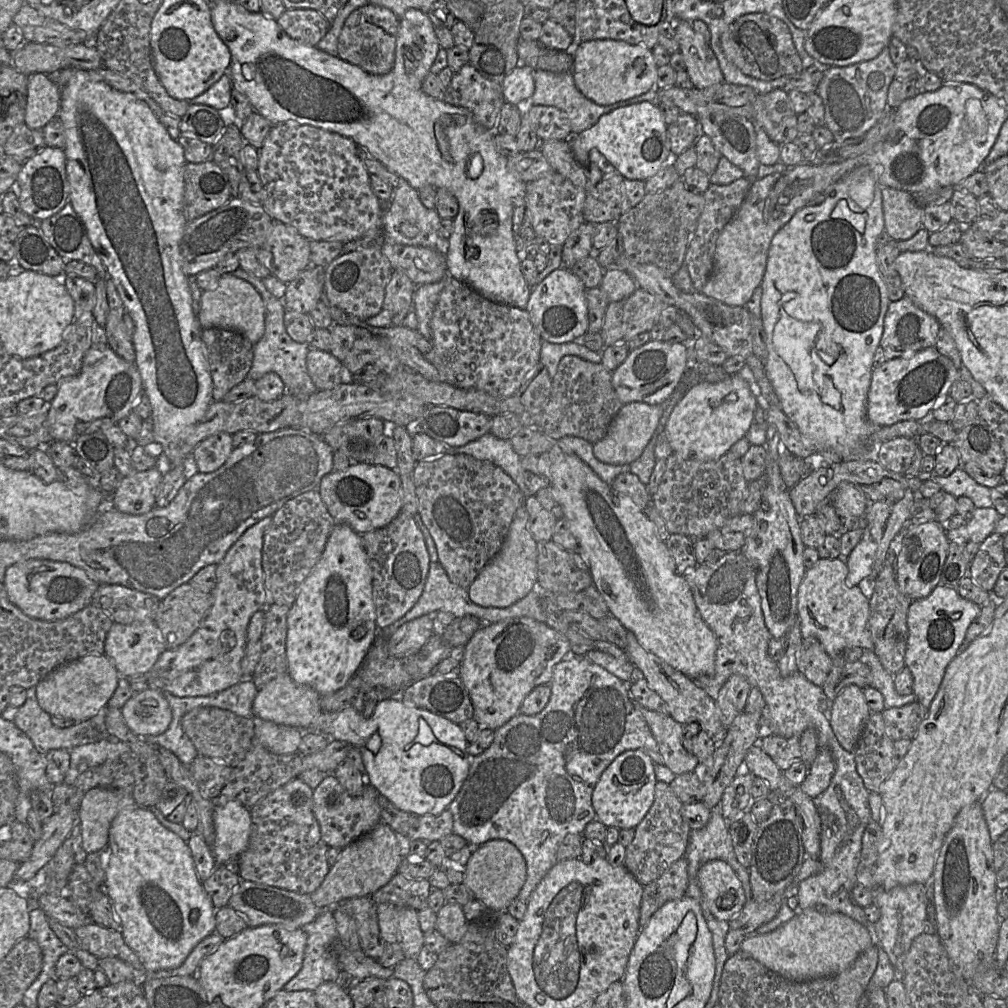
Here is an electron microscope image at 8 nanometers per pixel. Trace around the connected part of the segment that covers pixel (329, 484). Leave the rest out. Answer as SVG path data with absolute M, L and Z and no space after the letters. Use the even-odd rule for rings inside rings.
M352 463L346 470L333 471L323 476L318 492L335 522L347 524L359 535L387 526L402 510L400 476L381 465Z

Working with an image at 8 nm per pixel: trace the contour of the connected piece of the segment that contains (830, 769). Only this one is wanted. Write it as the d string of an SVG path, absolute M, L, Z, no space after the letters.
M819 748L817 756L809 766L806 778L800 784L801 790L810 798L817 798L829 786L835 772L835 763L827 748Z

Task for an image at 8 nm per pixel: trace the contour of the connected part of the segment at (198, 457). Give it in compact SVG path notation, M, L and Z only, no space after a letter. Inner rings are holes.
M219 432L201 441L193 450L198 472L210 473L220 468L233 449L232 436Z

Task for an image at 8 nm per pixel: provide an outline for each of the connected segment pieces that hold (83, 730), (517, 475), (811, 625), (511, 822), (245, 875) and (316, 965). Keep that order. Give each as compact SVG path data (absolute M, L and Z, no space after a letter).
M32 686L31 689L27 689L26 701L18 708L13 722L30 738L37 751L46 755L52 749L67 749L71 751L78 745L97 742L104 737L108 737L104 724L106 714L107 708L104 707L88 720L76 722L75 725L67 728L56 727L51 721L52 716L40 707L36 697L36 686Z
M487 433L462 447L452 449L456 453L466 453L476 459L499 466L516 482L525 500L532 496L521 471L522 457L515 452L509 440Z
M843 557L820 558L805 576L798 588L798 619L802 638L814 637L820 641L826 653L833 659L850 647L874 650L869 630L869 598L855 585L848 586L848 566Z
M598 650L589 651L585 656L569 656L557 663L549 683L551 694L547 705L536 715L516 714L508 722L494 731L494 739L490 746L481 754L471 757L468 775L458 794L448 806L453 816L453 833L463 837L473 848L493 839L503 839L517 847L526 862L526 879L516 899L527 902L531 893L547 872L558 862L557 849L567 834L582 834L586 825L596 818L592 806L592 792L603 771L621 753L628 750L643 750L656 764L663 764L662 756L648 724L642 714L636 709L628 690L628 684L641 677L641 671L628 660L619 660Z
M294 778L269 793L249 809L251 815L249 843L238 858L238 874L241 880L300 894L311 894L321 885L330 869L326 858L329 846L321 838L319 823L312 811L312 800L313 790L300 778Z
M333 909L323 910L315 920L313 920L309 924L304 925L301 929L307 935L302 967L299 972L284 985L282 990L314 991L324 982L334 982L340 973L338 967L338 950L340 949L340 947L337 946L339 936L336 929L336 921L333 916Z

